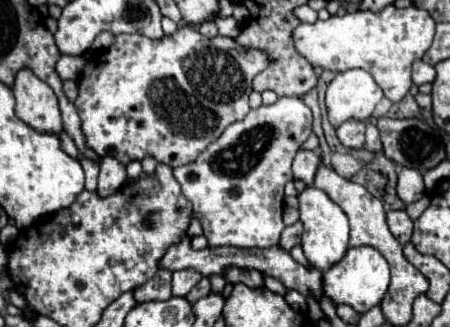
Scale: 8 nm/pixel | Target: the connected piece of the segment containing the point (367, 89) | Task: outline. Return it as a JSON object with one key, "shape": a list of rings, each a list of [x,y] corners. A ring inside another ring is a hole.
{"shape":[[[364,69],[336,73],[326,91],[328,119],[334,127],[346,119],[366,121],[382,97],[382,89]]]}

